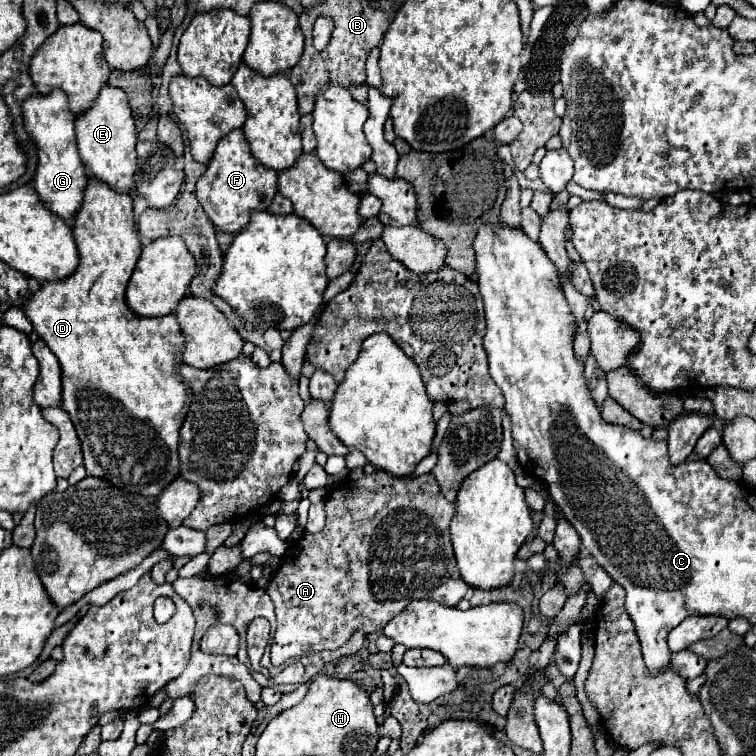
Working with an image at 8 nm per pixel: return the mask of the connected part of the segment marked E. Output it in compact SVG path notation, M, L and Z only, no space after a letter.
M104 86L94 106L76 118L76 138L78 150L84 166L92 172L94 178L108 184L112 190L120 194L134 192L134 172L136 172L136 126L132 118L132 110L128 106L128 98L122 90Z

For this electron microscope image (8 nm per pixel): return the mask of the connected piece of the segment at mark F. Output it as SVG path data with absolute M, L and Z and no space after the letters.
M232 130L218 142L218 148L208 164L206 174L196 182L196 196L204 206L210 222L226 234L238 234L248 226L252 210L268 210L272 198L278 192L278 174L264 168L250 154L250 146L242 130Z

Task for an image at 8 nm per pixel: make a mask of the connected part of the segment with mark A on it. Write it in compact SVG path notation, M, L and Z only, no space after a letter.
M376 470L360 480L348 480L330 490L326 512L326 528L316 534L304 533L282 558L280 568L266 590L274 602L278 618L276 642L272 642L272 664L280 666L290 658L320 650L336 650L348 642L356 630L364 630L366 634L382 632L384 626L412 600L428 598L446 606L456 606L466 596L470 586L460 578L454 554L450 554L448 530L456 506L442 496L432 474L392 478L384 470Z

